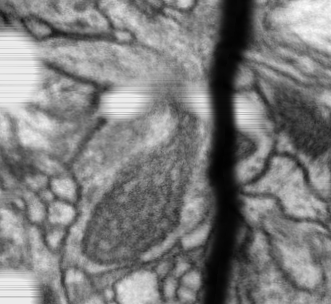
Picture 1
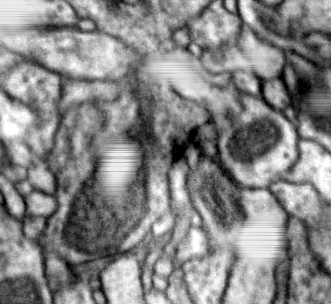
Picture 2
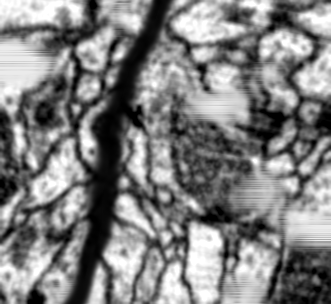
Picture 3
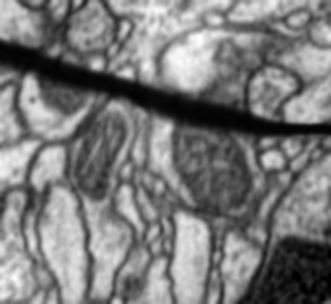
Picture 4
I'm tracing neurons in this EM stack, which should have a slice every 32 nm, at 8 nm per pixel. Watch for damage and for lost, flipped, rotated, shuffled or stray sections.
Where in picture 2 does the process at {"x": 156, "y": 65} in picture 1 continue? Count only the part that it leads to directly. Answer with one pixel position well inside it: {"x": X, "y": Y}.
{"x": 90, "y": 55}

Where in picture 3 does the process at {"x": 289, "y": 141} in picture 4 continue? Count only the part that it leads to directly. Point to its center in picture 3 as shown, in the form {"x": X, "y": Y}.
{"x": 300, "y": 149}

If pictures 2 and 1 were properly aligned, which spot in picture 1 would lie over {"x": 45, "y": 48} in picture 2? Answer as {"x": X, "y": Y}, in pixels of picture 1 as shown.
{"x": 75, "y": 56}

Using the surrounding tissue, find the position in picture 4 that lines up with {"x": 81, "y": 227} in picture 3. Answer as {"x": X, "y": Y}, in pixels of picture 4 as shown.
{"x": 15, "y": 197}

